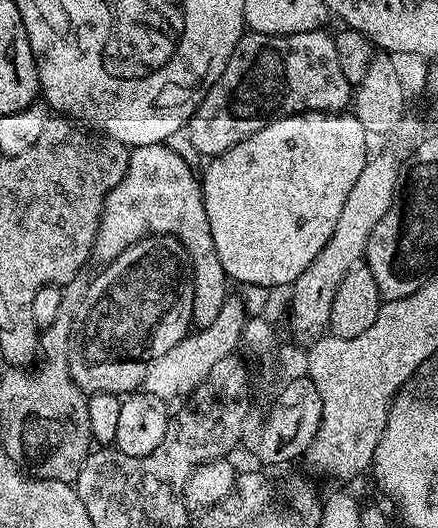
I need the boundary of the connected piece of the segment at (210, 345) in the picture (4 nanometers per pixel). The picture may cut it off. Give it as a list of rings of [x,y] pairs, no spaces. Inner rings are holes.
[[[234,299],[227,300],[210,327],[188,333],[167,354],[160,355],[160,358],[152,363],[142,384],[143,392],[154,394],[157,398],[170,403],[173,402],[172,399],[190,394],[201,384],[203,386],[213,367],[216,367],[221,359],[233,356],[239,350],[247,318],[248,312],[242,304],[234,302]]]

